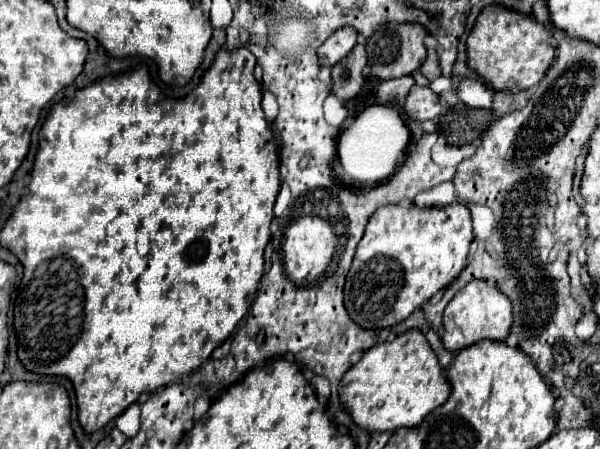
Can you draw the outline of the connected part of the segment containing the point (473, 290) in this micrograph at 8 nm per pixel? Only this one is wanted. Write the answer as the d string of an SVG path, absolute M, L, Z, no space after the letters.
M472 280L448 302L442 314L442 324L442 344L448 352L458 352L482 340L502 342L506 340L508 330L512 326L512 302L508 302L508 298L500 294L500 290L494 284L488 284L484 280Z

